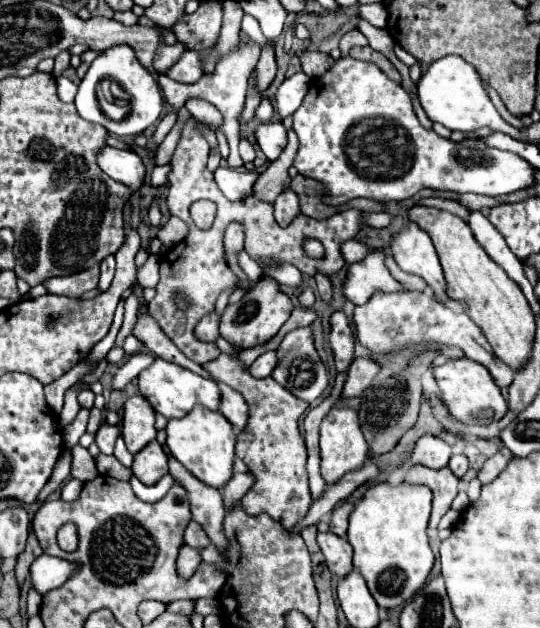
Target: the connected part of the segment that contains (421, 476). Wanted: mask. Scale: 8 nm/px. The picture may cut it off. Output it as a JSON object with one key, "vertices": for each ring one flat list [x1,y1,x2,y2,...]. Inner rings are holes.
{"vertices":[[412,464,408,468,406,476,404,476,404,482,408,482,408,484,426,484,432,490,434,500,432,500,430,528,436,528,440,518,450,510,450,504,452,504,454,496,458,494,460,478,456,478,448,466,440,468,440,470,434,470,434,468,428,468,428,466]]}

